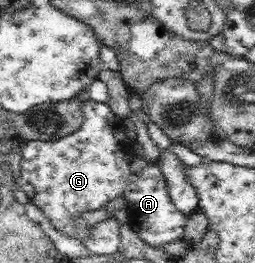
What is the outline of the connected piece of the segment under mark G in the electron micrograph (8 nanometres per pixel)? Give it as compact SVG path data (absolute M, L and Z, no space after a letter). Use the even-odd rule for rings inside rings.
M89 99L82 102L82 126L67 137L59 140L23 140L22 159L20 160L20 178L17 180L26 192L31 203L39 207L53 227L81 241L87 238L91 228L77 226L78 216L87 210L99 210L109 207L110 200L124 194L131 176L130 164L134 159L134 140L128 137L124 119L117 116L107 103Z

